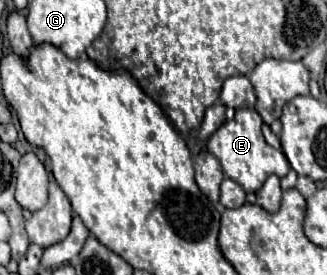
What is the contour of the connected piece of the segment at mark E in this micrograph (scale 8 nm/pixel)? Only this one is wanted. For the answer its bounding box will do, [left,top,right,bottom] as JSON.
[209,108,289,192]

